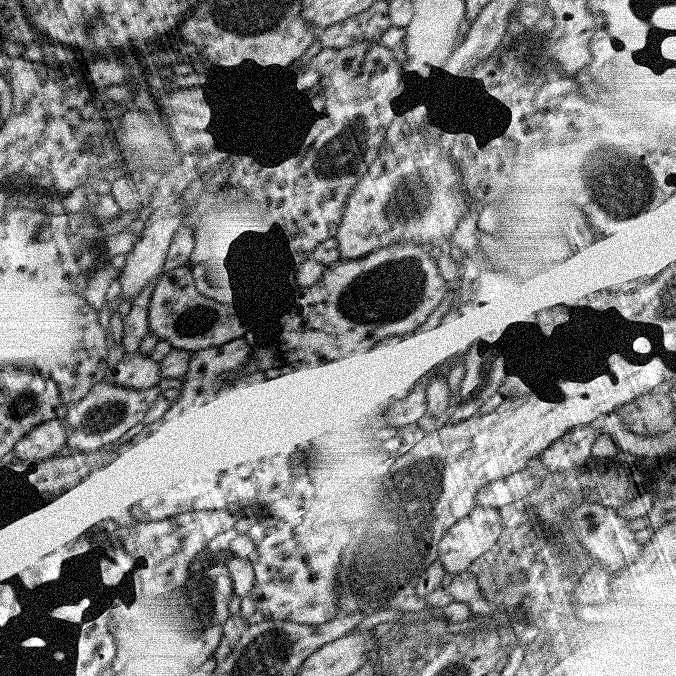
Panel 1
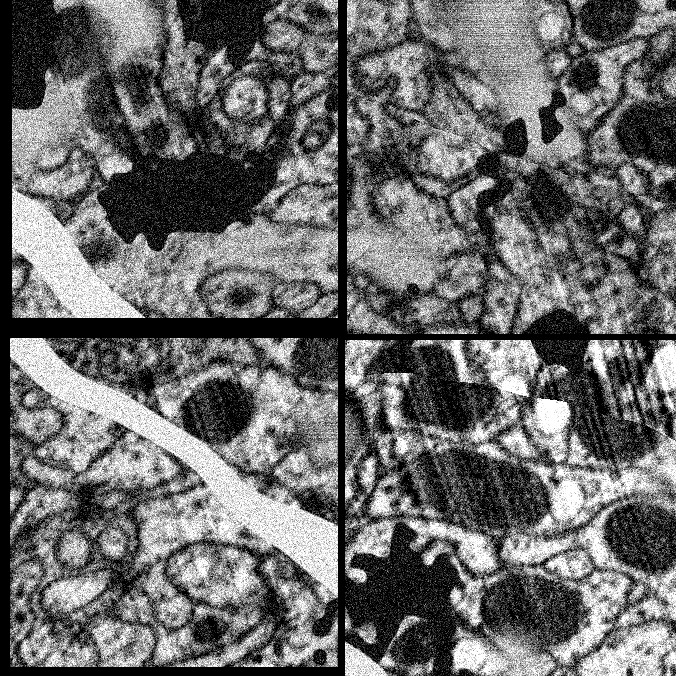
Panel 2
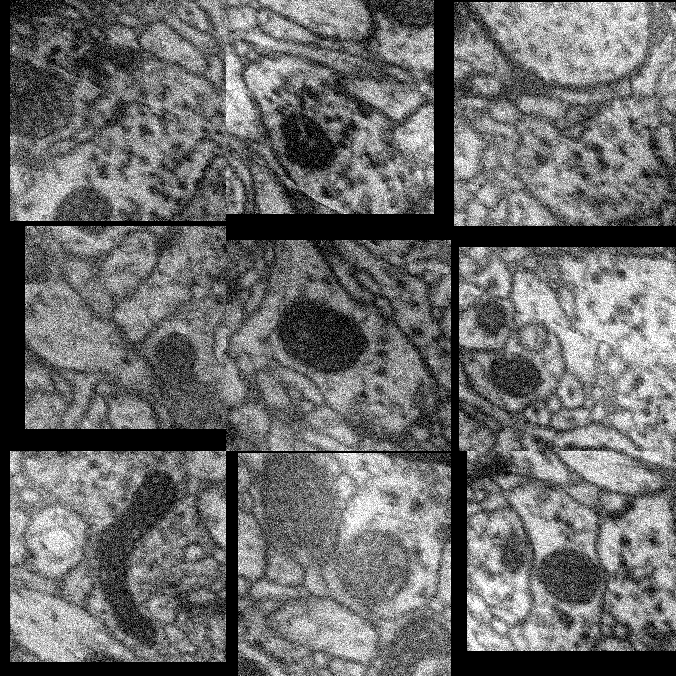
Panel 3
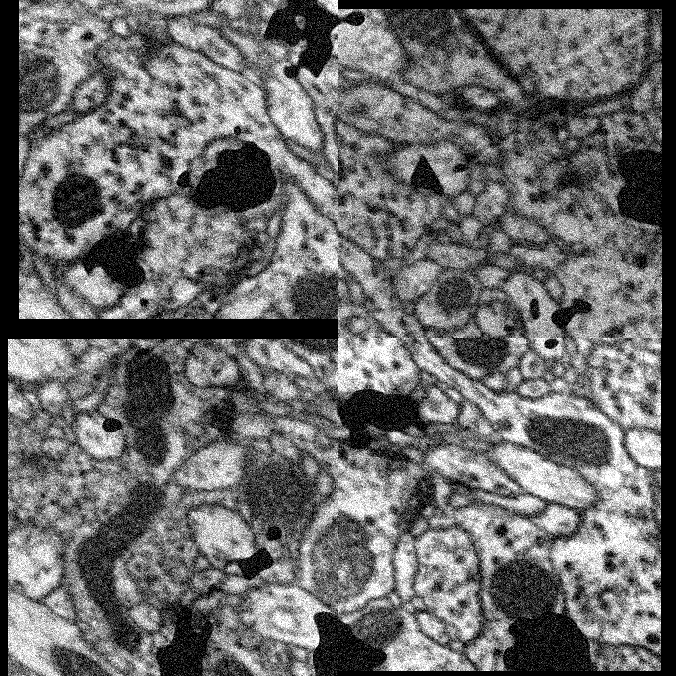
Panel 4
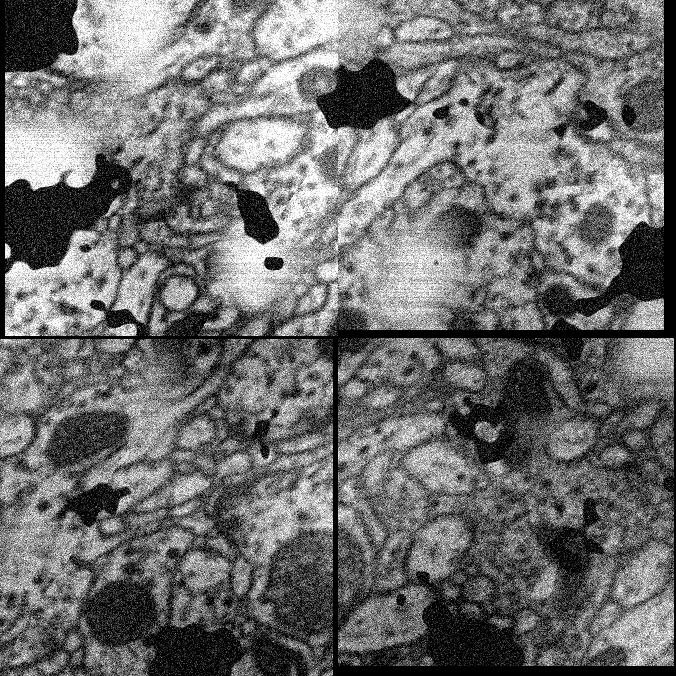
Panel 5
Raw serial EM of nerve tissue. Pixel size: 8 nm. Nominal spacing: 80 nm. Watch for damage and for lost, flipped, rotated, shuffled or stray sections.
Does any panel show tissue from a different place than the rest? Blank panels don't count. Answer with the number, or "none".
2

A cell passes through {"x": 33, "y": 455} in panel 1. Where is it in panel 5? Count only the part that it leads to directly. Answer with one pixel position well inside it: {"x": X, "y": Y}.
{"x": 6, "y": 434}

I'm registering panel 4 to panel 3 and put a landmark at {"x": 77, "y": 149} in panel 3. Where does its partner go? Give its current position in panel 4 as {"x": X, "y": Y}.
{"x": 72, "y": 130}

